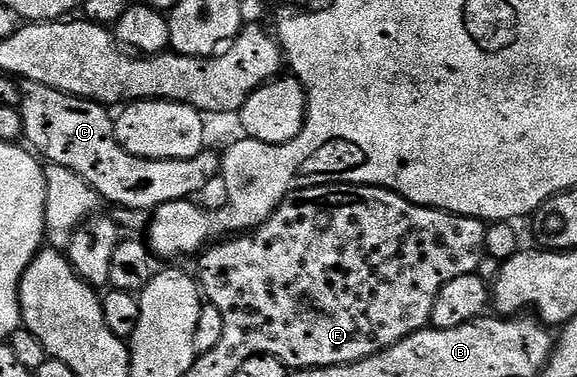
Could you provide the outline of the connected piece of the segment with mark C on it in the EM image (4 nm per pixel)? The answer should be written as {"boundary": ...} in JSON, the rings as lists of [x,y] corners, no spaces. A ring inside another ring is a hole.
{"boundary":[[[32,80],[22,81],[18,85],[18,89],[19,102],[17,107],[23,119],[26,143],[48,165],[56,164],[75,171],[106,203],[108,200],[109,203],[116,204],[116,209],[131,209],[135,212],[150,213],[152,210],[160,208],[162,204],[168,204],[174,200],[191,200],[214,176],[216,179],[220,175],[220,157],[214,156],[210,150],[198,152],[193,158],[181,158],[180,160],[154,160],[153,158],[141,158],[129,154],[129,150],[125,150],[117,142],[112,113],[107,113],[110,111],[95,100],[71,96],[67,92],[50,88],[41,82],[33,82]]]}

